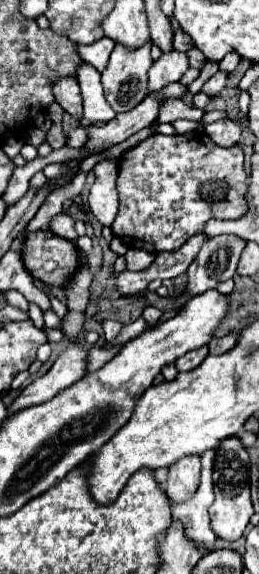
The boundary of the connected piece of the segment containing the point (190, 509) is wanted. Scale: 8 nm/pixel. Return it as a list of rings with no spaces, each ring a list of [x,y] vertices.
[[[217,447],[205,451],[201,455],[201,483],[195,495],[189,501],[181,501],[173,505],[173,517],[185,523],[185,533],[199,547],[207,545],[209,549],[215,545],[217,537],[209,527],[209,505],[213,503],[213,453]]]

